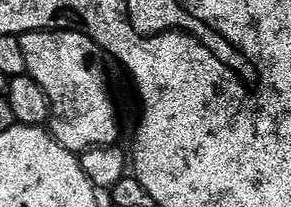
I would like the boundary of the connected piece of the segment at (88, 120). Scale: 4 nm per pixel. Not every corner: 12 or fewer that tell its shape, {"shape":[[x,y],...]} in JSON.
{"shape":[[79,29],[18,36],[66,151],[114,147],[101,52]]}

